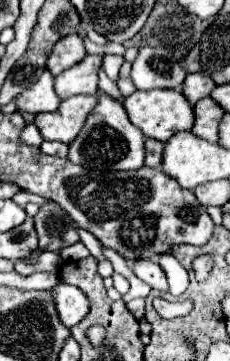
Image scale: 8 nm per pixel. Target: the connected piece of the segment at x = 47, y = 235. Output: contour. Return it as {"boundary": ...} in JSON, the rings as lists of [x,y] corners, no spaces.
{"boundary":[[[55,202],[41,206],[39,214],[35,216],[35,228],[39,238],[39,250],[59,254],[65,246],[71,246],[79,240],[73,220]]]}

